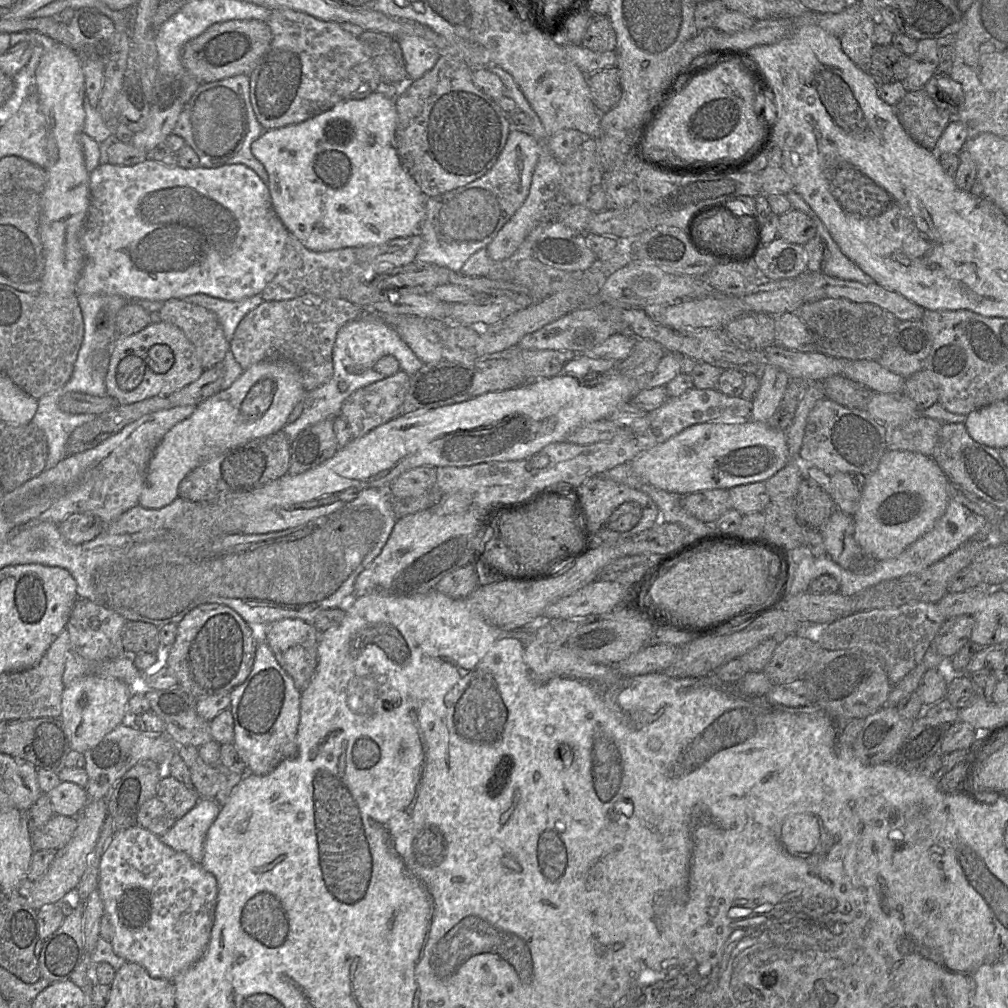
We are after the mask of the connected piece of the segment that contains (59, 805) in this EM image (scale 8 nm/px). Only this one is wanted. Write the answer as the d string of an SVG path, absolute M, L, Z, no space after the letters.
M61 782L47 794L58 815L76 817L88 803L86 789L72 782Z

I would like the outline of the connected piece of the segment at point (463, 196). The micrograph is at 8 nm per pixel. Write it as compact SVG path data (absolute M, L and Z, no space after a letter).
M510 130L502 152L488 172L465 186L435 197L427 197L425 204L426 215L419 233L422 243L415 261L432 263L454 272L460 272L465 262L473 254L480 249L486 248L492 242L500 229L526 200L540 152L541 143L532 135L519 130Z

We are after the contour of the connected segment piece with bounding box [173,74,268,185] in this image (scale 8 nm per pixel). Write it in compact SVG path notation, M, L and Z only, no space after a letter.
M237 75L201 84L185 104L173 133L182 137L199 157L199 166L217 168L225 164L244 164L268 185L268 173L252 154L252 143L264 132L250 100L250 78Z

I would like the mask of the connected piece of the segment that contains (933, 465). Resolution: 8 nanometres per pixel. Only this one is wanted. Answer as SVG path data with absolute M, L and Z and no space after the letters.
M887 451L877 469L865 477L860 502L852 516L854 538L858 545L877 561L898 556L911 543L929 532L945 513L950 500L947 493L948 482L947 476L932 457L910 451Z

